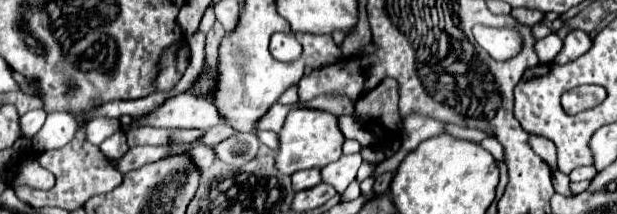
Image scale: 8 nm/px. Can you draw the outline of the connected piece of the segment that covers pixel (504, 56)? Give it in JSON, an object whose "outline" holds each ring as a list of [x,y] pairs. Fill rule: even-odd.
{"outline":[[[476,25],[473,30],[475,41],[495,59],[495,61],[509,61],[521,51],[522,41],[516,29],[503,27],[483,27]]]}

